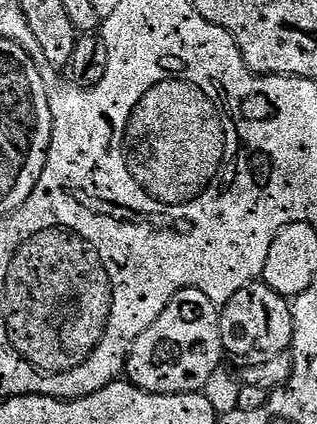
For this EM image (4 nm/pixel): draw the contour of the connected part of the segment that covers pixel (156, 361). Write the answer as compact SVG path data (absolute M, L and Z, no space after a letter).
M198 289L177 292L159 319L132 345L125 372L129 383L151 394L202 392L225 359L220 312L218 304Z

